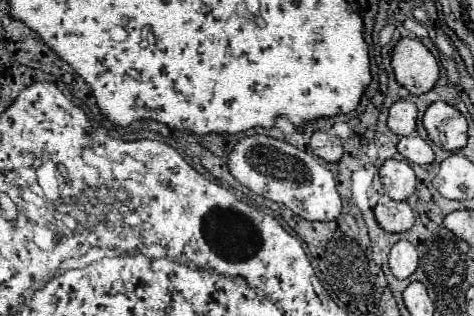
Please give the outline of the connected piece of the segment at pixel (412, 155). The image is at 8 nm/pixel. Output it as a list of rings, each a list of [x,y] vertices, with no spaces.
[[[403,136],[397,144],[397,150],[413,164],[419,166],[431,166],[435,162],[435,154],[433,148],[429,146],[427,140],[419,138],[419,136]]]

